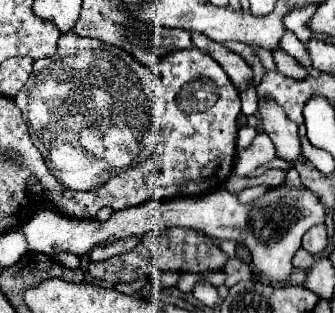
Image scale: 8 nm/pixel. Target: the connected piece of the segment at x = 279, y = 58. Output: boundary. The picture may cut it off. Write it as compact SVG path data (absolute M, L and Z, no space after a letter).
M277 49L273 52L274 62L278 71L284 73L287 77L302 80L306 78L306 73L297 61L284 52L282 49Z

